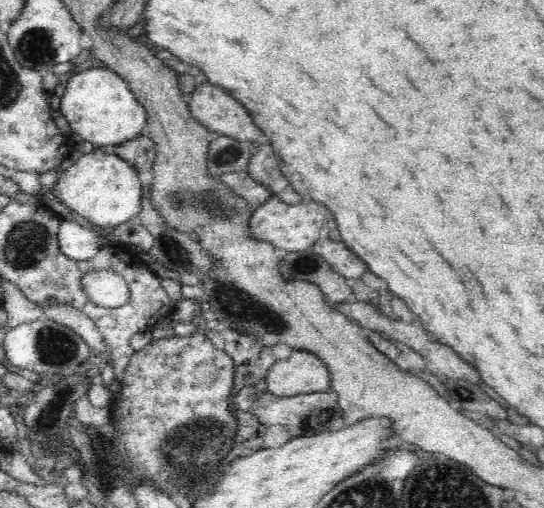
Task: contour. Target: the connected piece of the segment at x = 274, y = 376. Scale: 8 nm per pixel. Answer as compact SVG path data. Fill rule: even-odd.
M304 350L292 351L267 372L266 392L276 398L330 390L330 373L322 360Z

